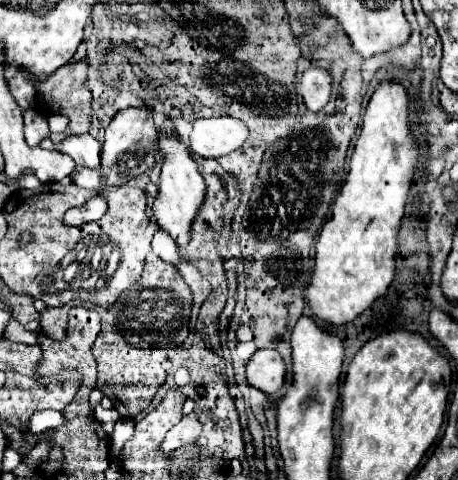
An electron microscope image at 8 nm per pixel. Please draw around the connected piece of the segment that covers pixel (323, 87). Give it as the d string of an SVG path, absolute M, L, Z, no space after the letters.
M319 66L305 70L299 82L299 90L301 90L301 100L307 106L307 110L319 112L329 102L329 94L331 94L329 72Z

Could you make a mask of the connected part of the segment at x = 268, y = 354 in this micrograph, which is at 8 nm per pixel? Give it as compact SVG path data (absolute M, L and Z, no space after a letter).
M257 350L245 366L245 380L249 386L273 394L283 386L285 364L277 350Z

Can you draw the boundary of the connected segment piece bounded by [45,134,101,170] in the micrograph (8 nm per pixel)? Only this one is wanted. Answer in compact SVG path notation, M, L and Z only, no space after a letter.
M69 134L61 144L45 142L47 150L57 150L63 154L69 154L77 166L87 166L87 168L99 168L99 152L101 144L91 136L91 134Z

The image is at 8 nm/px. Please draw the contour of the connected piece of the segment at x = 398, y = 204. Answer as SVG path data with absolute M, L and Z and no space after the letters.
M381 82L367 106L349 174L333 200L331 220L325 222L315 244L315 266L305 286L305 300L313 316L331 326L353 322L385 294L393 280L397 230L419 160L419 146L407 128L407 116L409 98L405 88L397 82Z

